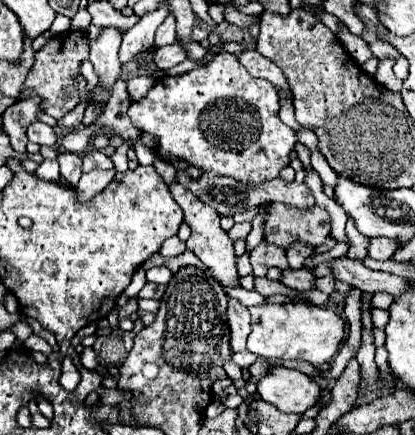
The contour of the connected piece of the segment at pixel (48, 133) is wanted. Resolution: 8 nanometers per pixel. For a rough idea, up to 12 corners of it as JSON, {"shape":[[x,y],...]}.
{"shape":[[43,122],[27,128],[31,142],[39,146],[55,146],[57,132]]}

